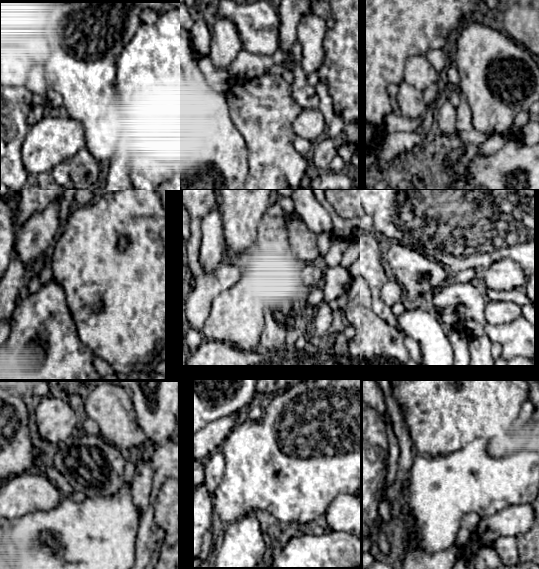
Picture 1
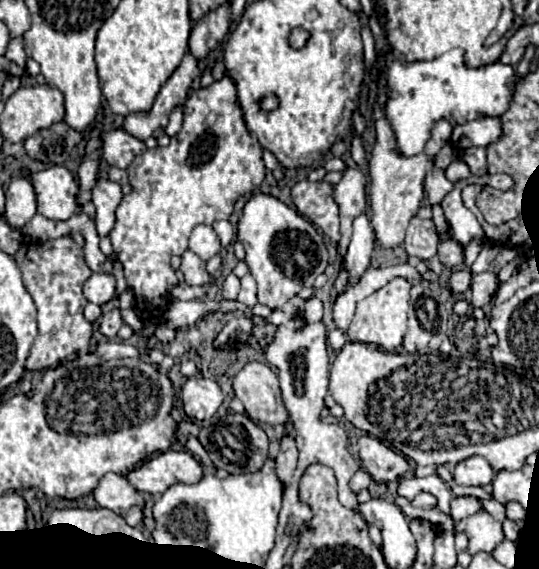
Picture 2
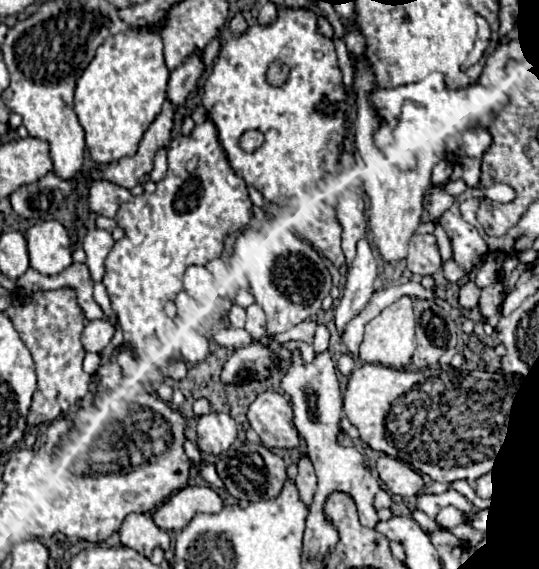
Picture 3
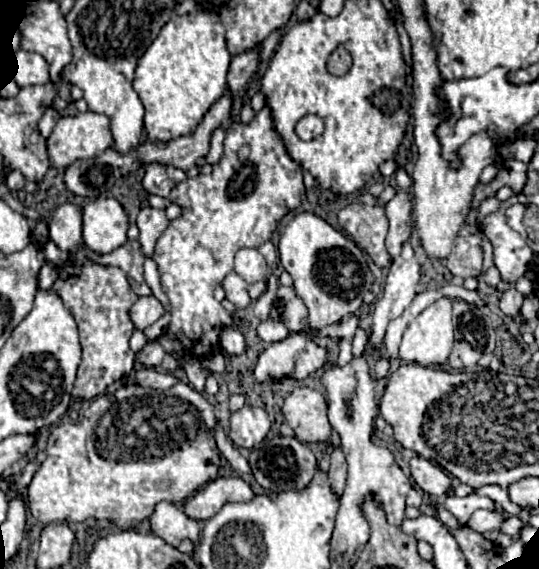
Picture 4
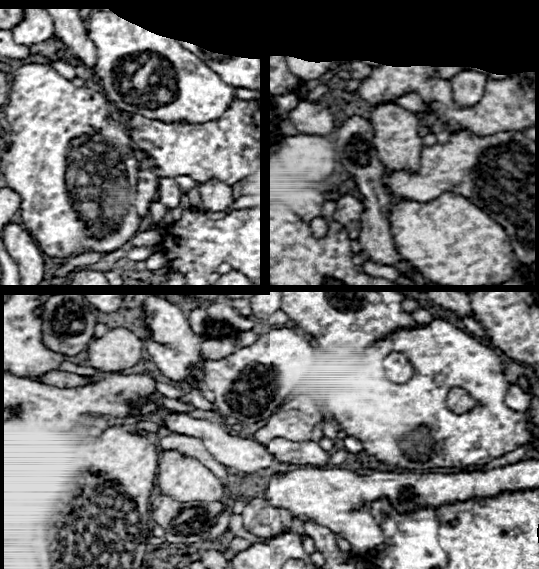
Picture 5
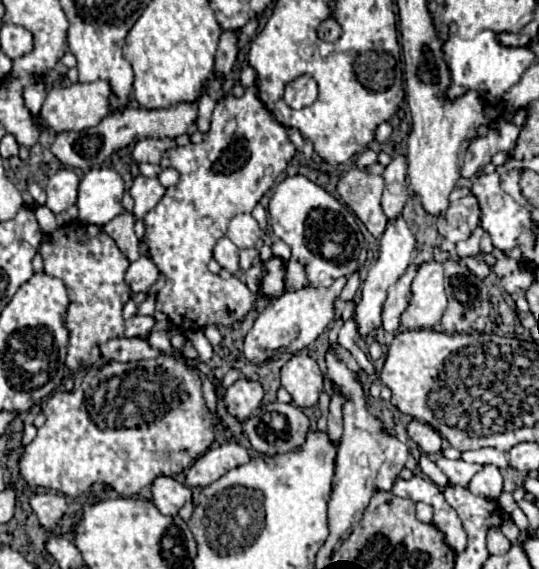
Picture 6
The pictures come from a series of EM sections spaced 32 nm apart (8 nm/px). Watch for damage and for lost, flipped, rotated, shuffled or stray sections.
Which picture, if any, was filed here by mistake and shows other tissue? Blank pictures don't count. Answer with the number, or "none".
none

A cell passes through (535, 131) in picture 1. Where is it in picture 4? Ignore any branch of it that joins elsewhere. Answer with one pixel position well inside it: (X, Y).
(360, 340)

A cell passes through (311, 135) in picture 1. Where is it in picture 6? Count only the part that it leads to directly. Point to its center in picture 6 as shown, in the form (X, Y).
(141, 274)

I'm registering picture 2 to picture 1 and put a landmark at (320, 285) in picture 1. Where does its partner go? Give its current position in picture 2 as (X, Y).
(465, 291)

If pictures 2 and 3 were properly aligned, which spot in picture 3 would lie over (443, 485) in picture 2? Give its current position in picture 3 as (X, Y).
(463, 500)

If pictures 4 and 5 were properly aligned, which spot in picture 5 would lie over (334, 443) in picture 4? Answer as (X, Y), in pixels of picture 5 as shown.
(84, 376)

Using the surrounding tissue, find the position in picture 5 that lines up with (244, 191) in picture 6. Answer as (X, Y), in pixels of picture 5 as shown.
(304, 304)

